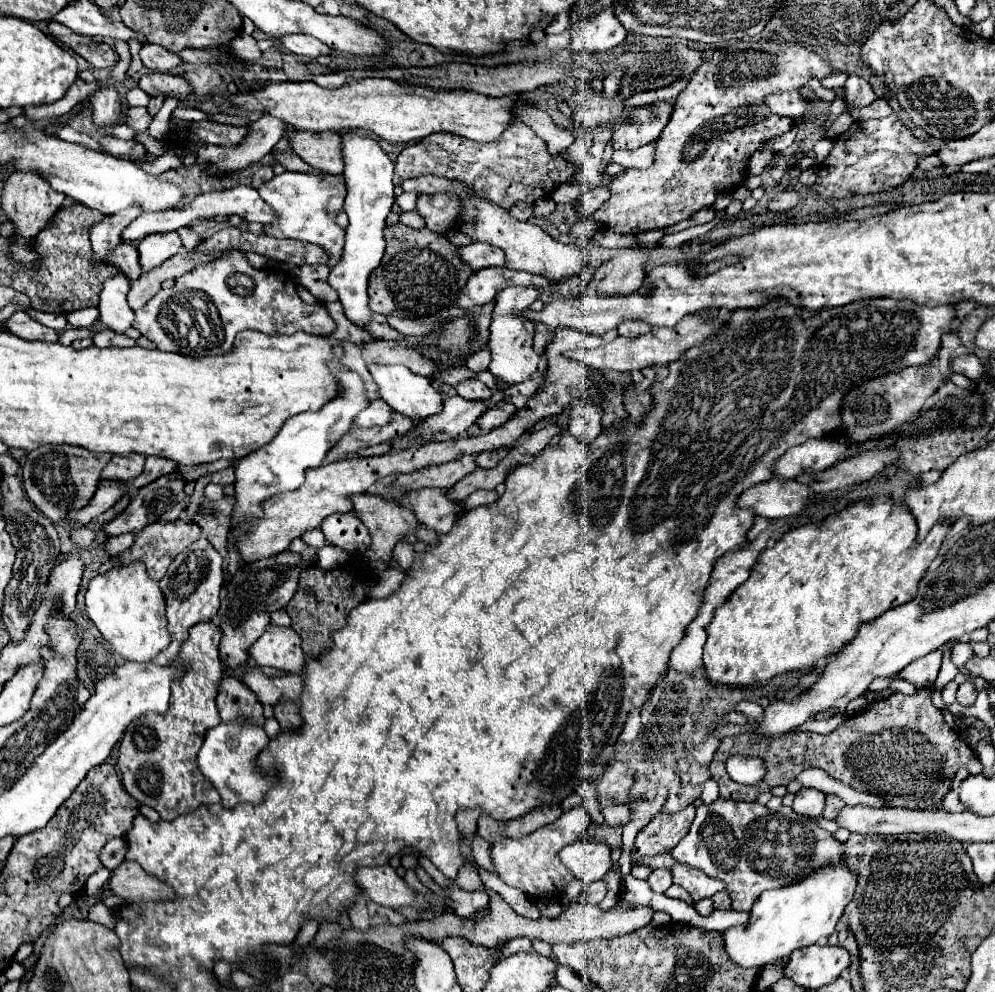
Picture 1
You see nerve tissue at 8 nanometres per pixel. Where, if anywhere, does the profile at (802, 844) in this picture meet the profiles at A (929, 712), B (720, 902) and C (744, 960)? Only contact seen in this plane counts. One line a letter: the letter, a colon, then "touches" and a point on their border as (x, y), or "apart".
A: touches (737, 800)
B: touches (730, 898)
C: touches (793, 883)

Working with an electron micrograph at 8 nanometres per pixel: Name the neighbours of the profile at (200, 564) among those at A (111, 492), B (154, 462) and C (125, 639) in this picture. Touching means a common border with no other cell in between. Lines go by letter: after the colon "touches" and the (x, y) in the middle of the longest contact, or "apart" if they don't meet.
A: apart
B: apart
C: touches (165, 618)

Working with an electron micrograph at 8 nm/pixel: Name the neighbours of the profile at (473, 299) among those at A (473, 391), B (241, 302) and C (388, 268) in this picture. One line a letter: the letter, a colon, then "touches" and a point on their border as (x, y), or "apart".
A: apart
B: apart
C: touches (462, 287)

